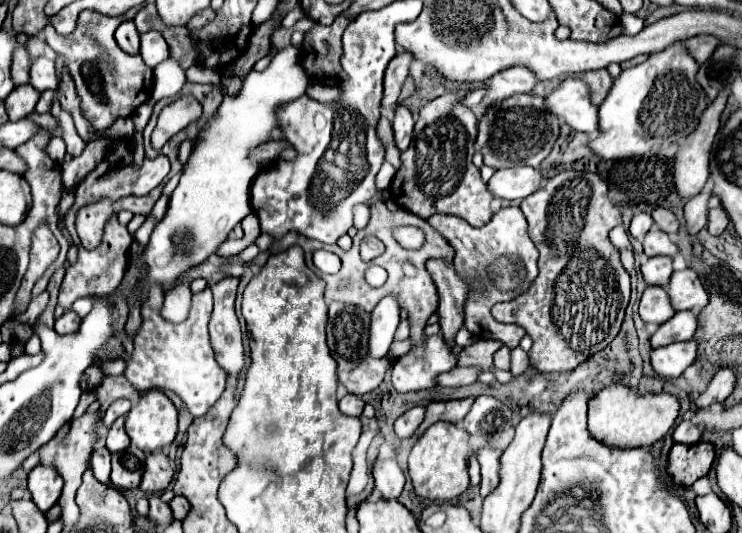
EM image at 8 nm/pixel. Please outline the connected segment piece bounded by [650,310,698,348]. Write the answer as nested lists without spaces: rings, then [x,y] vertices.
[[[688,310],[676,312],[672,316],[672,320],[660,324],[660,328],[650,338],[650,344],[652,344],[652,348],[660,348],[660,346],[668,346],[672,342],[690,340],[694,336],[696,328],[698,328],[698,322],[696,322],[694,312],[688,312]]]

